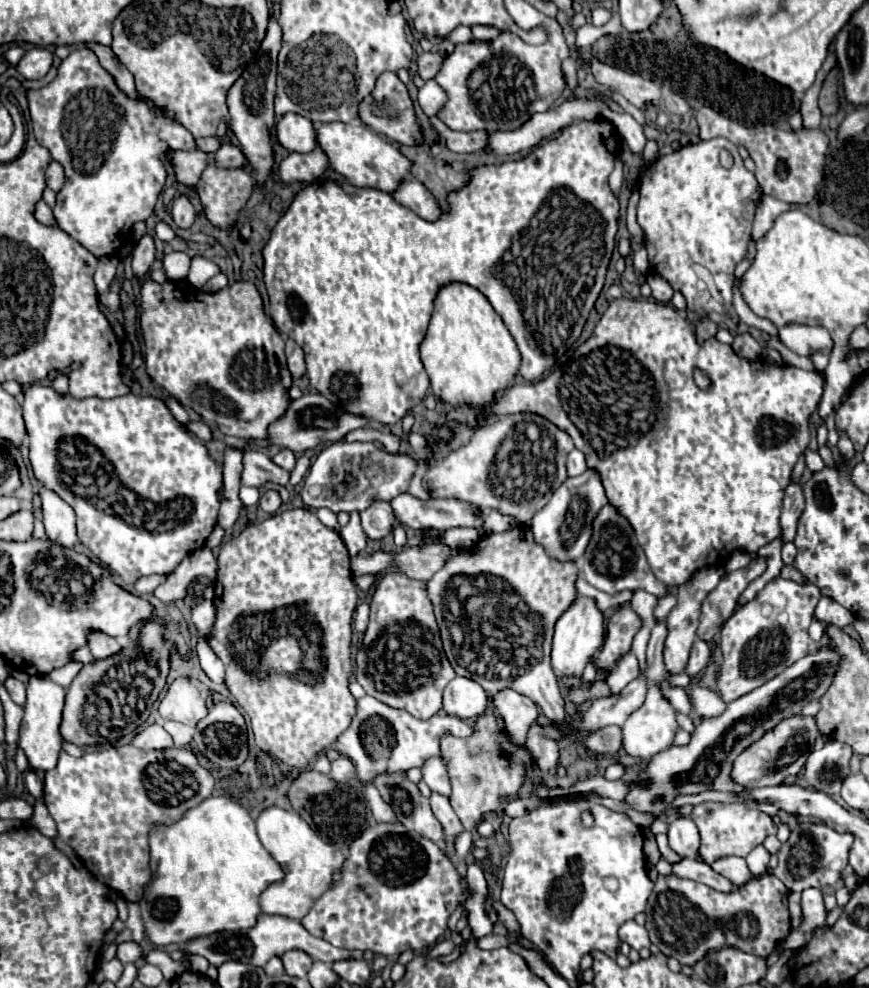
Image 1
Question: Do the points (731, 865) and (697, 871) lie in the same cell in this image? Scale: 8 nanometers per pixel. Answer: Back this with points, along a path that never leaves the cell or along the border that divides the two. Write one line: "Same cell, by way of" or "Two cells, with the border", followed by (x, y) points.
Two cells, with the border (709, 863), (710, 868), (714, 872), (730, 879), (730, 882), (739, 887)

